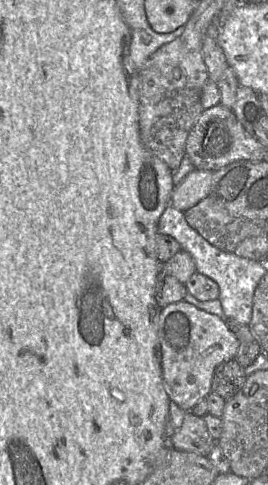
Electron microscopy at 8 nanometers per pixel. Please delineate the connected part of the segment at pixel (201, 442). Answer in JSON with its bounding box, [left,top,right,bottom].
[168,412,216,457]

